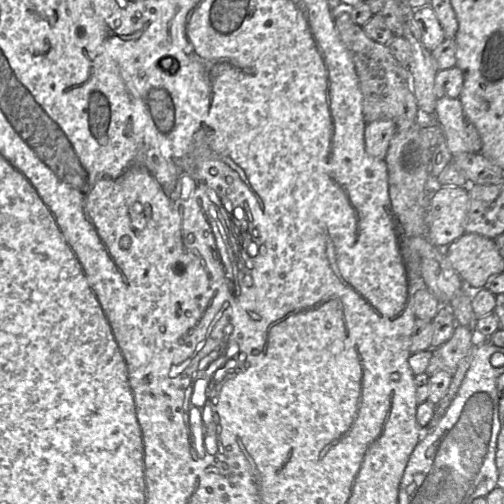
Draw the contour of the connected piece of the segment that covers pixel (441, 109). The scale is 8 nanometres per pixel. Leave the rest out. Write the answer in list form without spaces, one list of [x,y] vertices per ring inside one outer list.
[[[438,98],[435,117],[444,133],[447,147],[452,156],[469,152],[464,130],[464,114],[459,98]]]

